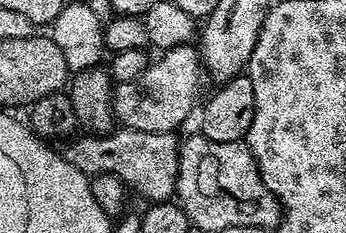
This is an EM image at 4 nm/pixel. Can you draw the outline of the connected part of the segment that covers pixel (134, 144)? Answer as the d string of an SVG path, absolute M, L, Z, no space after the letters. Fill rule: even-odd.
M121 127L113 130L107 136L81 135L81 140L73 139L72 145L66 149L66 155L75 168L81 168L85 176L91 178L101 176L103 172L112 172L129 189L132 188L140 196L145 196L148 202L168 202L176 196L176 179L180 169L180 144L171 132L135 132Z

